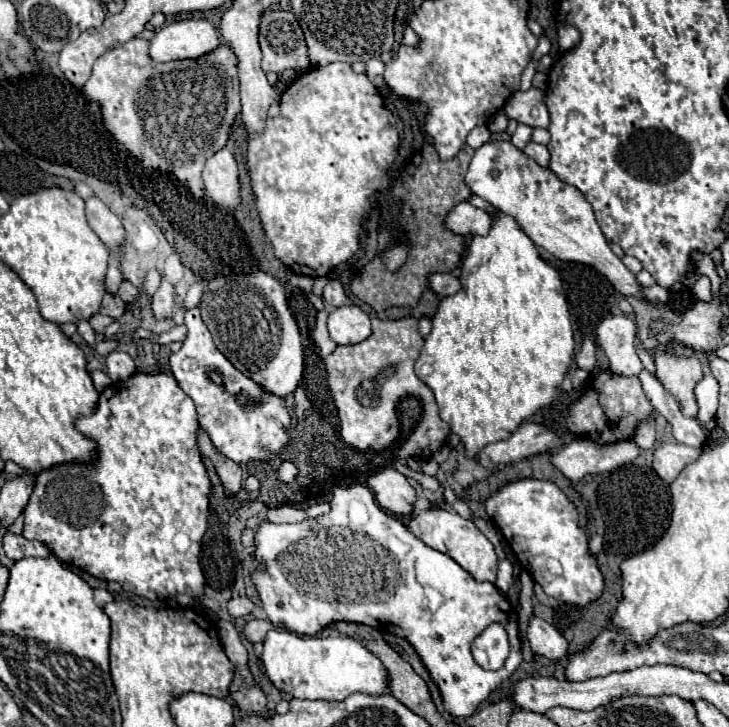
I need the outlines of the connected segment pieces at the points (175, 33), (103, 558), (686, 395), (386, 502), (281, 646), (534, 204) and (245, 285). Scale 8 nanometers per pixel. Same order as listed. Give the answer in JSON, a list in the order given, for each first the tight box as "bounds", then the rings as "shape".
[{"bounds":[149,19,221,63],"shape":[[[181,19],[163,25],[149,41],[149,55],[157,63],[177,59],[199,59],[215,47],[221,39],[217,29],[205,19]]]},{"bounds":[23,373,211,599],"shape":[[[135,373],[125,381],[113,383],[109,385],[97,403],[97,409],[91,415],[79,415],[75,419],[75,429],[79,433],[83,433],[85,437],[89,437],[91,441],[95,441],[95,459],[89,463],[61,463],[49,469],[43,469],[37,479],[35,479],[35,489],[31,493],[31,499],[25,507],[25,529],[23,529],[23,537],[25,539],[33,539],[43,543],[61,563],[65,565],[73,565],[79,567],[87,573],[91,573],[97,579],[105,579],[105,581],[117,581],[123,591],[145,597],[145,599],[167,599],[173,597],[177,593],[185,593],[191,597],[199,597],[203,593],[205,587],[205,577],[201,571],[201,563],[199,563],[199,553],[201,553],[201,539],[207,531],[207,515],[209,515],[209,493],[211,493],[211,481],[207,475],[207,469],[201,461],[201,453],[197,447],[197,431],[199,431],[199,423],[197,423],[197,411],[195,405],[191,401],[189,395],[183,393],[183,389],[177,385],[175,377],[169,373],[159,373],[159,375],[145,375],[145,373]]]},{"bounds":[653,349,703,417],"shape":[[[659,349],[653,353],[657,377],[659,381],[671,391],[671,395],[677,399],[681,411],[685,417],[697,415],[697,403],[693,397],[695,383],[703,377],[703,369],[697,357],[683,357],[669,353],[665,349]]]},{"bounds":[367,467,415,515],"shape":[[[385,467],[367,479],[367,487],[373,491],[379,507],[395,515],[409,515],[415,503],[415,489],[407,477],[393,467]]]},{"bounds":[261,629,387,701],"shape":[[[271,629],[263,641],[261,663],[271,683],[297,699],[343,701],[355,691],[365,695],[387,693],[387,673],[381,661],[351,637],[307,637],[285,629]]]},{"bounds":[465,141,645,299],"shape":[[[511,141],[485,143],[483,147],[475,149],[465,183],[475,195],[491,203],[495,209],[515,217],[535,245],[547,249],[561,261],[575,261],[595,267],[625,297],[631,295],[637,299],[645,299],[643,287],[639,285],[637,277],[623,265],[617,255],[613,255],[583,193],[563,183],[553,171],[537,165]]]},{"bounds":[201,271,303,399],"shape":[[[261,271],[215,277],[203,293],[201,317],[213,335],[215,347],[239,371],[281,399],[295,393],[303,377],[303,347],[281,281]]]}]

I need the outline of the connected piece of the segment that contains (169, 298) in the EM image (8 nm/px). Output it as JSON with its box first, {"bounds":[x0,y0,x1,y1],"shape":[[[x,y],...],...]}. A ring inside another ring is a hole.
{"bounds":[153,275,177,321],"shape":[[[163,275],[163,283],[161,283],[161,287],[159,287],[159,293],[153,295],[153,313],[155,313],[155,317],[161,321],[161,319],[173,317],[175,311],[177,311],[175,285]]]}

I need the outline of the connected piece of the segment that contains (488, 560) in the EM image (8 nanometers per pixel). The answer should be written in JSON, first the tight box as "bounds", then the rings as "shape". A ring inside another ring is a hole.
{"bounds":[409,509,497,583],"shape":[[[427,509],[417,513],[409,521],[409,531],[417,535],[425,545],[449,555],[455,559],[465,571],[469,571],[477,581],[489,581],[495,583],[497,579],[497,555],[491,545],[491,541],[477,529],[477,525],[469,519],[463,519],[459,513],[451,513],[445,509]]]}

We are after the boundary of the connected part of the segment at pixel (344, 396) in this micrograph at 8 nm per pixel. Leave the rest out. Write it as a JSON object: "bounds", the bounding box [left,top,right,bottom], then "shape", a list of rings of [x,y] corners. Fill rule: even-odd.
{"bounds":[325,317,449,461],"shape":[[[375,317],[369,339],[357,345],[337,347],[325,357],[327,381],[341,423],[339,433],[345,443],[359,451],[381,451],[395,441],[401,423],[401,459],[415,457],[427,461],[441,445],[445,445],[449,427],[439,417],[433,391],[413,371],[421,347],[423,337],[417,331],[415,317],[395,321]]]}

